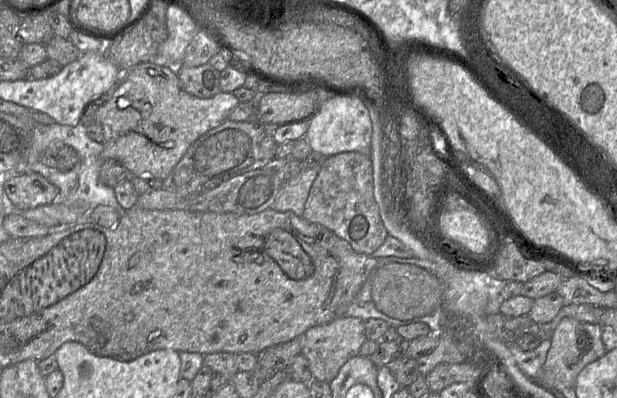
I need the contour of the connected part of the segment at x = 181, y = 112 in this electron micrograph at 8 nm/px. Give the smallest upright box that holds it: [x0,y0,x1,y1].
[96,60,240,180]

